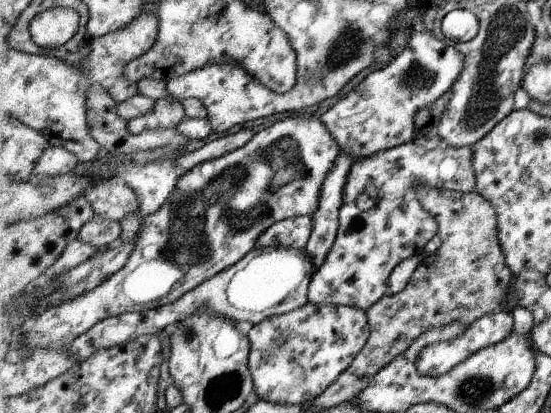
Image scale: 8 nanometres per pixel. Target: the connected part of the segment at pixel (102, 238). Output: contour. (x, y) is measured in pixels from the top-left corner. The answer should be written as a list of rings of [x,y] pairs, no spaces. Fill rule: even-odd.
[[[94,215],[82,228],[79,238],[82,242],[102,248],[109,247],[118,242],[118,236],[122,234],[120,222],[102,218],[102,215]]]

